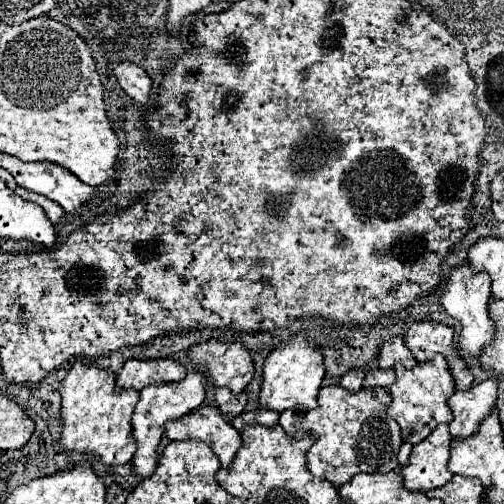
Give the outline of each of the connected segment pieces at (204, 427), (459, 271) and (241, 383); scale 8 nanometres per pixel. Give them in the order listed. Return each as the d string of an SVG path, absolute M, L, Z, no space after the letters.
M199 406L189 412L181 420L173 420L165 428L165 436L169 440L201 440L213 448L219 456L221 466L227 468L237 450L241 448L241 434L227 422L219 408L215 406Z
M463 262L461 266L455 266L449 270L449 278L447 278L447 288L441 296L441 306L447 310L449 316L457 318L463 326L461 330L461 338L459 338L459 346L463 350L467 350L473 356L479 356L481 350L491 344L493 340L493 332L495 332L495 324L489 318L489 304L491 298L491 278L487 272L475 272L467 262Z
M199 342L189 348L187 356L193 366L205 370L217 388L227 386L233 392L243 392L255 374L253 358L241 342Z

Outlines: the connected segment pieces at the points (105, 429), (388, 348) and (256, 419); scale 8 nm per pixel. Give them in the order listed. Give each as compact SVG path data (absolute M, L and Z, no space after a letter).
M77 360L67 378L63 380L59 392L63 396L61 412L63 412L63 432L61 432L61 448L69 452L91 452L101 456L101 460L111 464L127 464L137 444L131 434L131 416L139 400L139 392L133 388L117 390L117 376L105 368L97 368L93 364L85 364Z
M395 336L387 342L383 342L381 346L381 352L379 352L379 366L383 368L389 368L389 366L395 366L397 362L403 362L407 356L411 356L409 348L405 346L405 338L403 336Z
M255 408L253 410L253 424L263 424L263 426L275 426L279 420L279 414L267 408Z

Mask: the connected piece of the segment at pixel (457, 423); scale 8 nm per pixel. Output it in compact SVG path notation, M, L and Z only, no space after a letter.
M489 378L471 386L469 390L455 390L449 396L453 408L453 422L449 424L451 436L471 436L481 420L495 408L497 378Z

